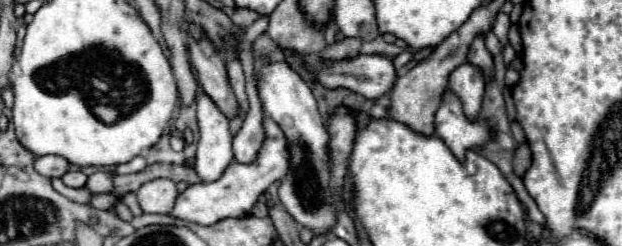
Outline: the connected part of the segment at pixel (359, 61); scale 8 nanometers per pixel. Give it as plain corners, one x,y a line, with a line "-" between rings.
304,55
304,61
310,63
310,69
318,73
318,83
322,83
328,89
336,89
336,87
348,87
350,91
366,97
366,99
380,99
384,95
388,95
396,83
396,69
394,63
388,57
382,55
358,55
354,59
344,59
344,61
336,61
324,67
324,63
312,55

